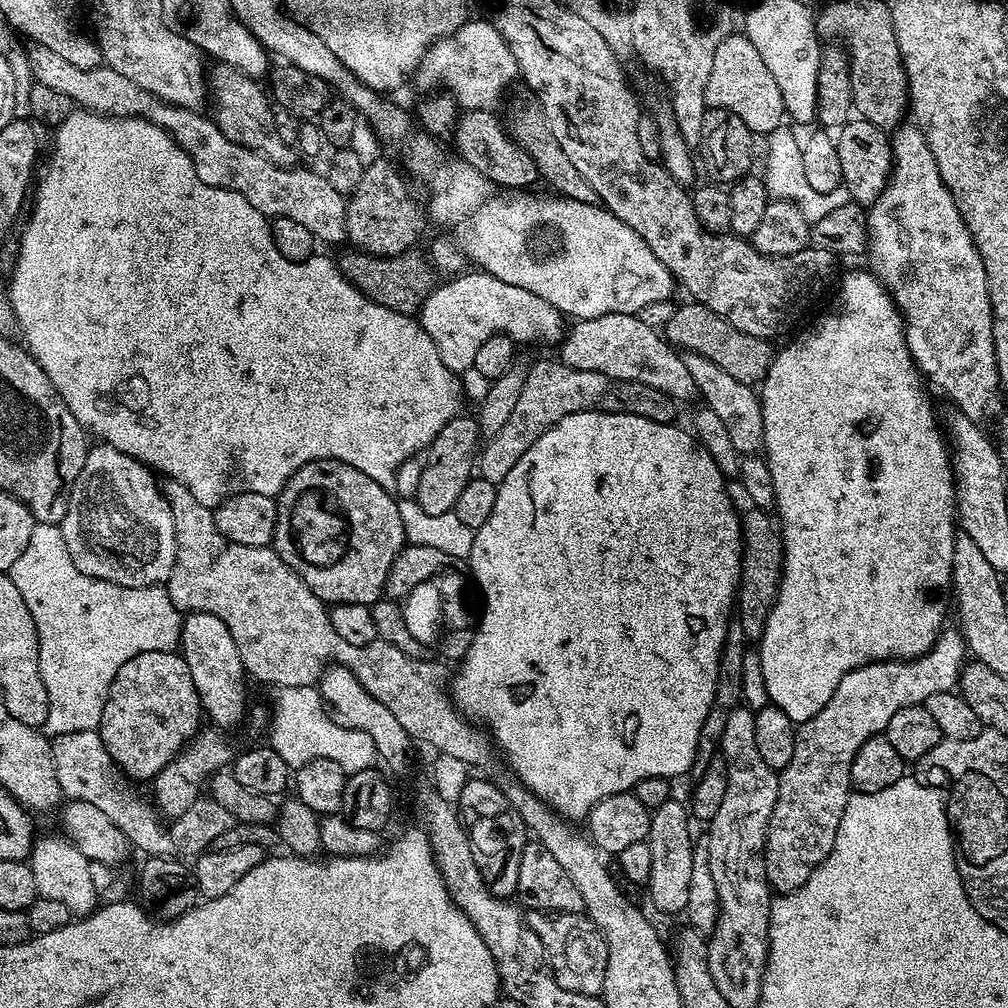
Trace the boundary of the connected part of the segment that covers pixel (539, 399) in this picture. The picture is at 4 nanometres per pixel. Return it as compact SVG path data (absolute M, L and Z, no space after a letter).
M556 358L540 360L536 365L533 363L526 374L526 382L522 382L522 394L518 394L518 403L510 413L510 418L502 426L502 430L498 430L498 434L483 445L479 453L479 479L494 485L500 484L502 478L510 474L514 462L518 462L518 458L522 458L522 454L526 454L526 450L530 450L534 442L538 442L542 434L550 430L550 426L562 422L562 418L570 414L595 409L609 383L608 377L600 372L574 370L561 364Z

